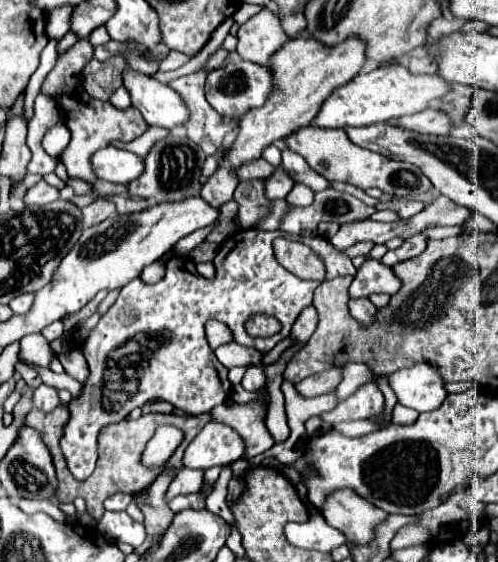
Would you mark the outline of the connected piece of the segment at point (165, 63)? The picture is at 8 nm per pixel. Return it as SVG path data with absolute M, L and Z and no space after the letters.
M171 50L171 52L159 62L159 70L163 70L163 72L165 72L165 70L175 70L175 68L183 66L187 60L189 60L189 58L187 58L185 54Z

